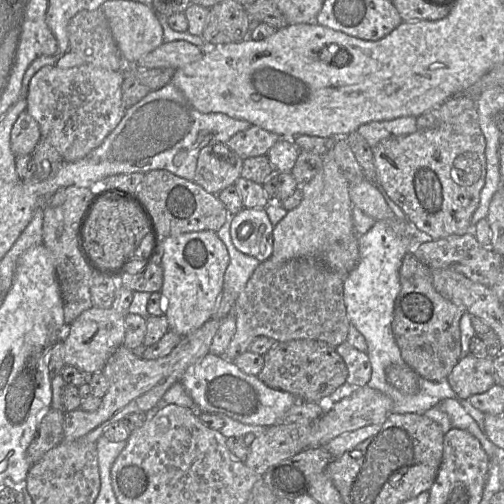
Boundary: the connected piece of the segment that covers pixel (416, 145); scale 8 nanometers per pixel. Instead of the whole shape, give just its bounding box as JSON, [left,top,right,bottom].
[371,121,486,240]

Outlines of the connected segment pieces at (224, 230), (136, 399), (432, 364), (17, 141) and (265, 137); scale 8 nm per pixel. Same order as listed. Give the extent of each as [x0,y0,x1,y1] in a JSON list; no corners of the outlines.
[[217,211,261,301],[63,318,221,442],[392,253,466,381],[10,110,42,156],[226,125,281,160]]

